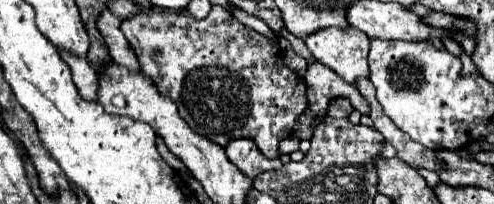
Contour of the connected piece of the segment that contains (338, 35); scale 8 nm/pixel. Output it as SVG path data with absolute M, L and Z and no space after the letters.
M330 28L306 38L304 42L318 62L332 68L348 84L354 84L358 76L370 78L368 70L370 38L360 30Z

